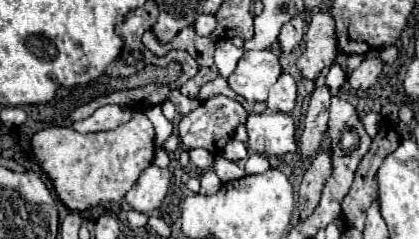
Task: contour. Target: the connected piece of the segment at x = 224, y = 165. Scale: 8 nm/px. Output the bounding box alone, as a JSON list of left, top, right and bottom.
[214,156,244,182]

